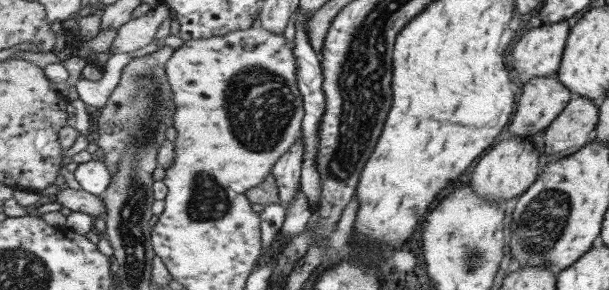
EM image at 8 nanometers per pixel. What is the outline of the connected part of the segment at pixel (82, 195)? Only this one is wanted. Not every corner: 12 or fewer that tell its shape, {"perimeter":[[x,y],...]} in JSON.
{"perimeter":[[59,188],[54,200],[93,220],[106,216],[103,201],[82,189]]}

